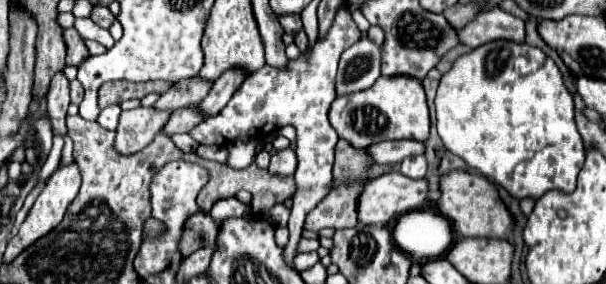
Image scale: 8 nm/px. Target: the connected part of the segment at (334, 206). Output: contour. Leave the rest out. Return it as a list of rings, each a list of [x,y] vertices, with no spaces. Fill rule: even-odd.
[[[338,141],[336,145],[336,159],[334,159],[334,187],[332,191],[308,213],[304,229],[318,231],[324,227],[332,229],[346,229],[354,227],[358,223],[358,199],[362,195],[362,189],[372,181],[370,169],[374,167],[374,159],[366,149],[358,149],[350,145],[348,141]]]

